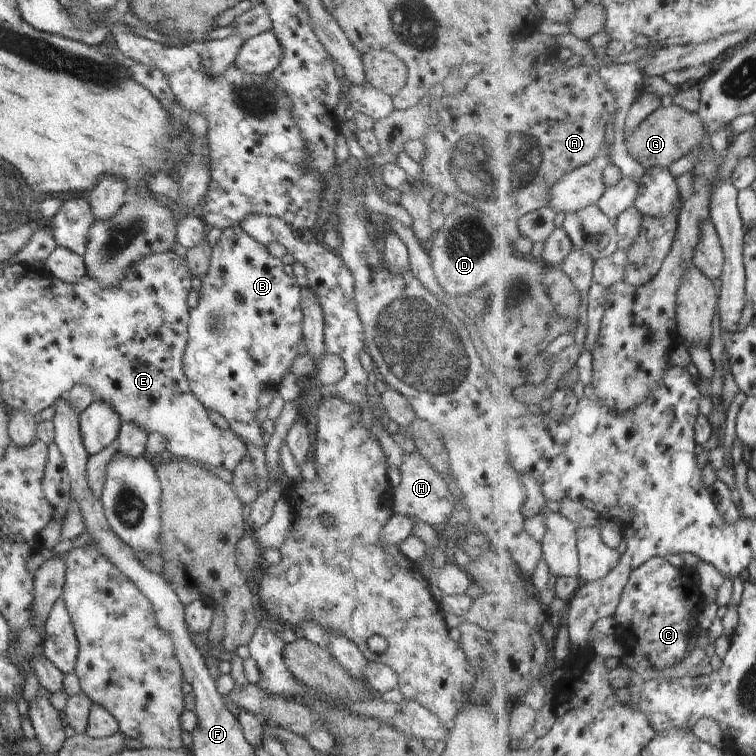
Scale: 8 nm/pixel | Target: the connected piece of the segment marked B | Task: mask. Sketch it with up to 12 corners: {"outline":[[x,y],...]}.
{"outline":[[238,226],[189,309],[192,394],[266,450],[258,398],[303,338],[301,280]]}

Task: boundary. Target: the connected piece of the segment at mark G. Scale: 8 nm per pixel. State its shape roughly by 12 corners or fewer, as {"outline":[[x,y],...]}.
{"outline":[[662,105],[630,134],[629,154],[650,169],[705,147],[699,112]]}

